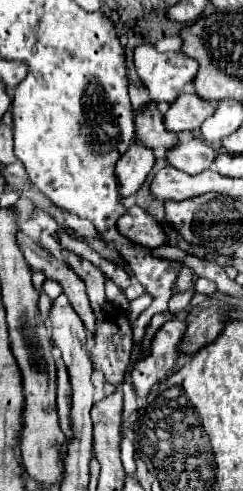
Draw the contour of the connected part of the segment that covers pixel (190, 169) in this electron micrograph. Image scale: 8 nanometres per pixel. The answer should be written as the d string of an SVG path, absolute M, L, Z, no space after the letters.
M200 139L182 141L166 151L168 163L186 173L200 173L210 169L214 163L214 157L216 157L214 149Z

